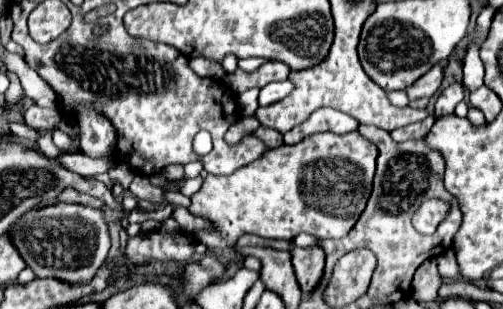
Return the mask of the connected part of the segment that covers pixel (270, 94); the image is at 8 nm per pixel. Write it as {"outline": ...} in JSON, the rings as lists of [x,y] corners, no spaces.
{"outline":[[[284,80],[284,82],[270,82],[270,84],[266,84],[266,86],[260,90],[258,102],[260,102],[260,106],[274,104],[274,102],[282,100],[290,90],[292,90],[292,84],[290,84],[288,80]]]}

